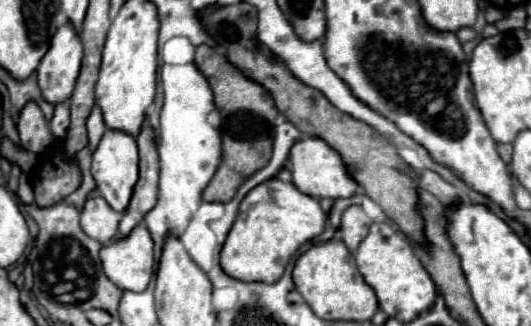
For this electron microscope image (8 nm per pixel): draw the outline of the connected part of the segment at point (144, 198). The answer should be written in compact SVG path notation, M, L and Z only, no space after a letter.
M148 125L142 127L142 133L136 137L140 149L140 179L136 183L132 201L120 221L120 231L114 241L128 237L132 229L144 219L144 215L156 205L158 195L158 153L154 143L154 133Z

